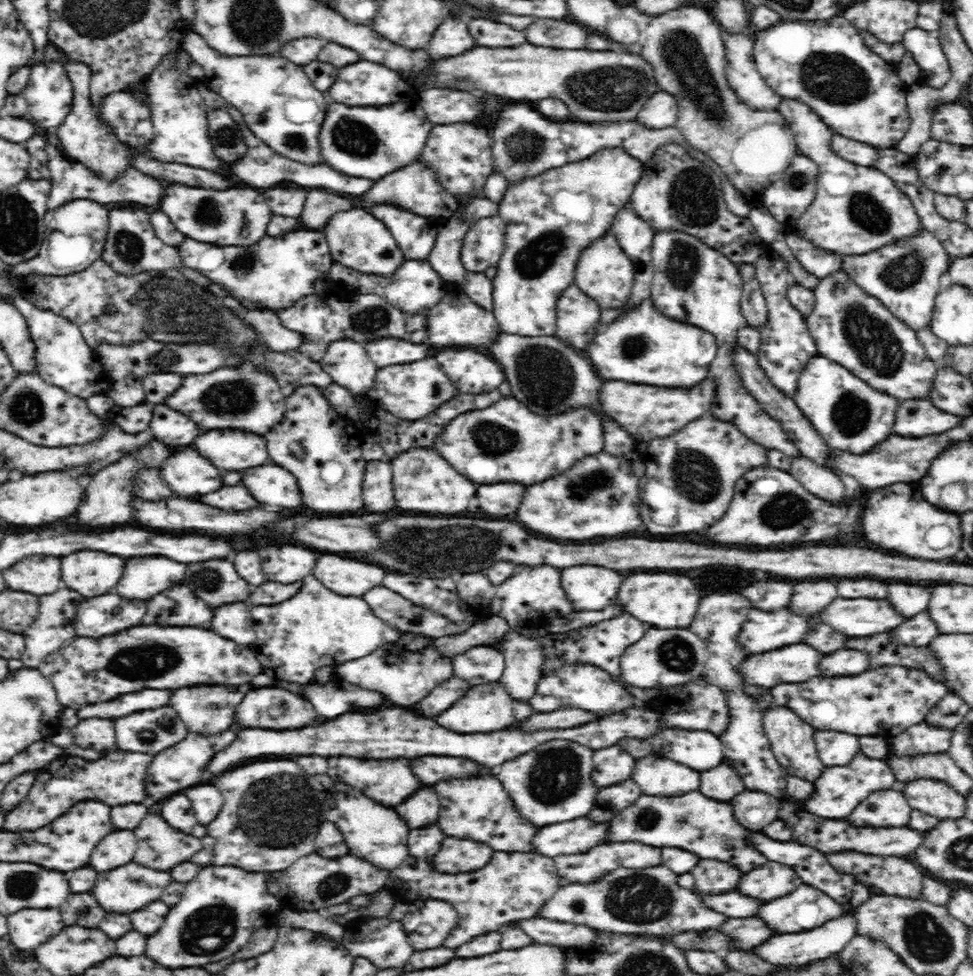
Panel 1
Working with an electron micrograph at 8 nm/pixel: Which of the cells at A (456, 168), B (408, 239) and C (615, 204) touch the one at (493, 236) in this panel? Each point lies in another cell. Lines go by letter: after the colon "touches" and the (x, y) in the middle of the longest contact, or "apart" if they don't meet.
A: apart
B: apart
C: touches (504, 238)

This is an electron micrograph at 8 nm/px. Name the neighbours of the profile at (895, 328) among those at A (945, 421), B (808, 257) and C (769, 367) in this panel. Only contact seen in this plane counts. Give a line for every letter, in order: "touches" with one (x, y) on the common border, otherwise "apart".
A: touches (914, 398)
B: touches (829, 274)
C: touches (811, 335)

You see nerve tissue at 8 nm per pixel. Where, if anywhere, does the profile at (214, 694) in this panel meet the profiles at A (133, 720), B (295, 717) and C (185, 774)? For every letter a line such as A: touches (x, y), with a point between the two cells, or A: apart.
A: touches (179, 717)
B: touches (240, 703)
C: touches (209, 734)

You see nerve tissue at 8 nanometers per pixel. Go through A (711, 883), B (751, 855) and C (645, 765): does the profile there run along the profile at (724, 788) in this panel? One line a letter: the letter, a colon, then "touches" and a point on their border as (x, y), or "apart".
A: apart
B: touches (712, 798)
C: touches (699, 782)

